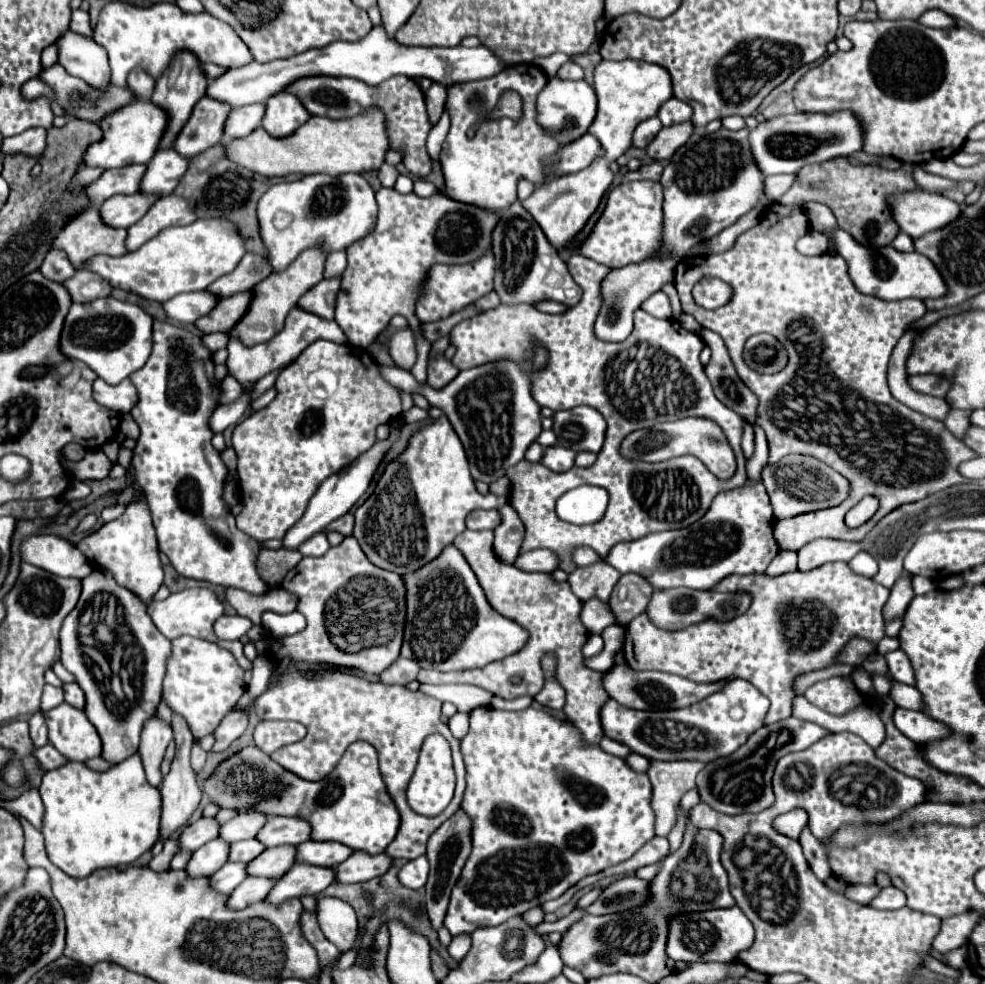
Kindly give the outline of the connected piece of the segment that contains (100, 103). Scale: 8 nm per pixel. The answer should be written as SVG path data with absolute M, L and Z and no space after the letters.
M59 63L43 69L41 79L55 87L59 103L63 105L67 115L75 115L93 123L99 123L107 113L119 109L121 105L135 101L133 93L127 87L111 85L107 91L97 91L83 79L69 75Z

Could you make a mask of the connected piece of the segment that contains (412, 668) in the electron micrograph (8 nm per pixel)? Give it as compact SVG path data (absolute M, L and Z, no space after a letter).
M399 657L389 669L385 669L381 673L381 683L387 683L387 685L407 685L409 681L417 679L417 671L419 671L419 665L415 661Z

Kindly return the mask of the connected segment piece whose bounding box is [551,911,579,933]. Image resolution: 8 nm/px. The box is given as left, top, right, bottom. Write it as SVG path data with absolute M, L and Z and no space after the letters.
M573 911L571 915L567 915L565 919L559 919L555 923L551 923L551 931L559 931L559 933L565 933L569 929L569 925L579 917L579 911Z

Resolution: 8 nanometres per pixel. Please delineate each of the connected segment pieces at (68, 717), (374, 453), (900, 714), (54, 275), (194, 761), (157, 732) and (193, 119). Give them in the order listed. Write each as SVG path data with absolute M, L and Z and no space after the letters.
M61 703L47 711L49 743L69 761L87 761L101 755L101 737L83 709Z
M393 427L393 429L391 429L391 435L389 435L387 441L377 441L367 453L359 455L357 461L353 461L351 465L347 465L347 469L341 469L339 473L335 473L335 475L331 475L327 481L323 481L323 485L317 489L315 497L311 497L311 501L309 501L309 505L307 505L307 509L305 509L301 521L295 523L295 525L285 533L283 545L281 545L283 549L295 549L295 551L297 551L307 539L311 539L313 535L325 531L331 521L335 521L335 519L339 519L341 515L345 515L345 513L357 503L357 499L367 491L367 487L369 487L369 483L371 483L371 477L373 477L373 473L375 473L375 469L377 469L377 465L379 465L383 453L389 449L389 443L391 443L391 441L395 439L395 435L397 435L397 429L399 429L399 427Z
M901 707L895 709L895 713L893 713L893 723L895 723L895 727L897 727L903 735L907 735L907 737L913 739L913 741L931 741L933 737L937 739L937 737L949 733L941 723L933 721L931 717L919 713L919 711L901 709Z
M51 249L47 253L47 257L43 259L43 265L39 267L39 271L51 279L51 281L67 281L73 273L75 273L75 267L69 263L67 255L63 251L57 251L57 249Z
M195 739L195 741L193 741L193 753L191 753L191 765L193 765L193 771L195 771L195 773L203 767L205 757L207 757L207 753L201 749L199 739Z
M157 713L155 717L147 719L141 731L141 745L139 745L139 753L143 759L143 767L147 773L147 781L153 787L159 787L163 777L159 773L159 765L163 759L163 753L167 749L167 745L173 739L173 731L171 725L167 721L163 721Z
M203 97L181 133L177 135L173 149L187 159L193 159L195 155L207 151L209 147L217 145L223 137L223 123L227 119L227 113L231 107L227 103Z

